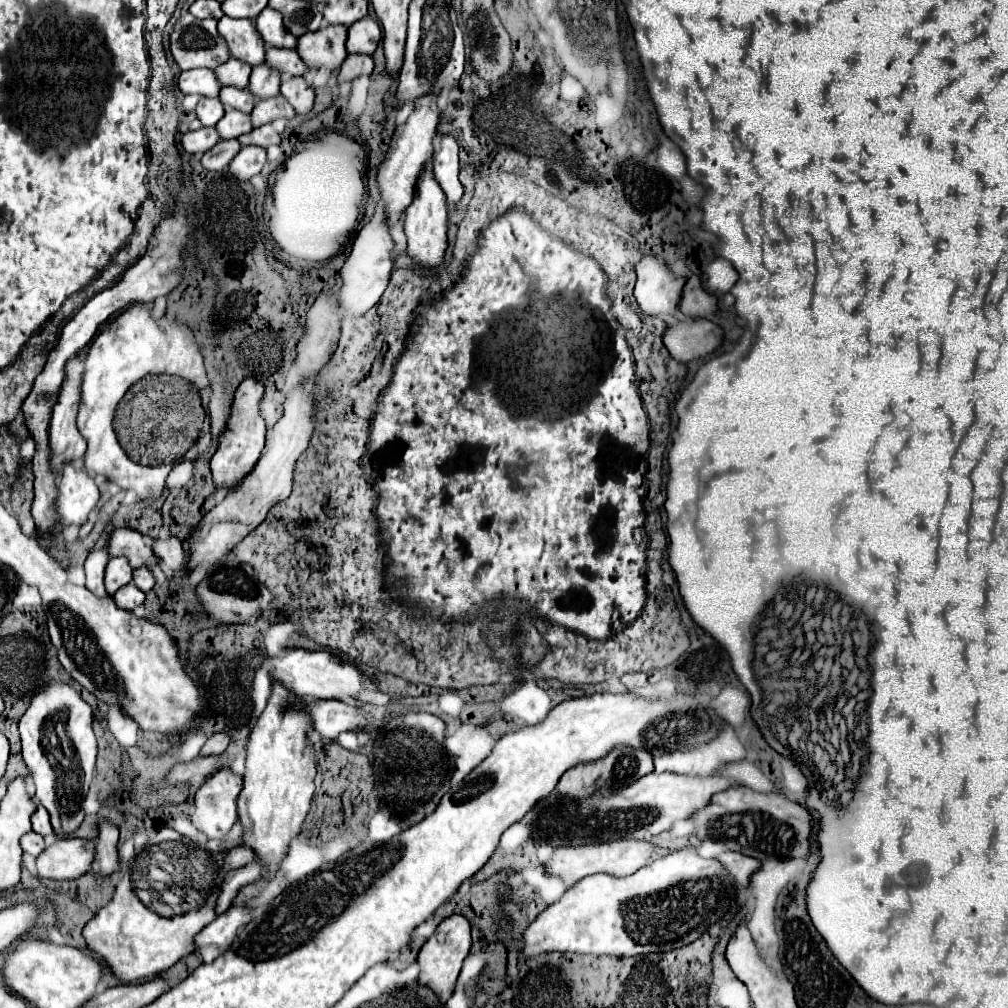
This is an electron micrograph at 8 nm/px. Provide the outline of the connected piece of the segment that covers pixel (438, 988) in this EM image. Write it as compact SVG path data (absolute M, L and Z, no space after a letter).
M450 915L436 927L434 935L424 943L422 951L418 953L418 965L420 965L418 983L422 983L422 987L430 987L434 995L438 995L440 1003L446 1003L454 993L454 985L460 975L462 961L470 951L470 945L472 945L472 937L470 937L468 919L462 915Z

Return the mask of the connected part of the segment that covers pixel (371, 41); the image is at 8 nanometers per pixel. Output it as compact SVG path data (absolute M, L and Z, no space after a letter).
M364 17L348 29L346 51L350 55L372 55L378 47L380 37L382 37L382 31L378 21L372 17Z

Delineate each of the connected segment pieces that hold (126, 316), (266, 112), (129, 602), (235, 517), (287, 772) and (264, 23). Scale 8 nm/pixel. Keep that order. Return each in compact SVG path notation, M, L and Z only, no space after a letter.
M132 305L120 313L110 327L106 327L92 343L84 359L84 375L80 385L80 409L78 409L78 431L88 439L88 451L84 455L84 469L92 475L104 475L126 491L136 491L142 503L152 503L164 489L164 481L172 469L172 463L146 467L134 463L120 447L112 419L116 405L124 393L140 379L154 375L154 371L166 371L168 375L182 375L190 379L198 389L208 387L202 355L194 337L180 323L170 323L166 317L152 319L144 305Z
M278 95L278 97L272 97L272 99L264 99L264 101L258 101L254 111L250 113L252 117L252 127L262 127L266 123L272 123L276 119L292 119L296 113L294 109L290 107L290 103Z
M128 583L126 587L120 587L114 593L114 601L118 603L118 607L124 607L126 611L130 611L144 603L144 593L134 583Z
M314 381L306 383L302 387L294 387L284 403L284 415L282 419L272 427L270 433L270 445L268 451L258 459L254 471L244 479L244 487L230 491L222 503L218 503L212 511L208 511L200 523L192 529L190 535L190 571L192 573L200 565L210 565L218 559L222 559L226 553L234 549L256 525L260 525L270 507L284 501L290 495L292 487L292 471L296 459L306 451L312 431L314 431L314 409L310 395L314 391Z
M274 683L268 707L260 715L248 743L244 789L238 797L238 819L244 829L242 845L250 847L256 859L266 863L266 875L262 879L270 879L280 869L290 841L302 829L314 793L314 749L306 743L306 733L312 731L312 723L306 715L280 715L280 707L284 703L290 705L296 701L302 699Z
M266 7L262 15L256 19L256 31L264 39L264 43L280 49L294 49L296 47L296 37L290 35L284 25L282 25L282 13Z

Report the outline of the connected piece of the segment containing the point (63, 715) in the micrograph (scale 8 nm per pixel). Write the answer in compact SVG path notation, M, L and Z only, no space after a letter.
M48 683L32 697L32 703L20 719L24 763L36 783L36 797L50 813L56 835L70 835L84 819L82 801L88 795L94 763L96 737L92 733L90 705L66 683Z

